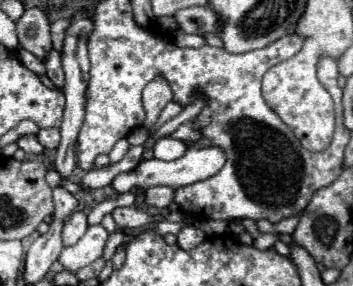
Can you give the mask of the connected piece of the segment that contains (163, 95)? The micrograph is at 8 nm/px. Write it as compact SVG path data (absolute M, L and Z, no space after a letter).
M156 76L152 82L146 84L144 92L142 92L142 104L148 112L148 118L146 118L146 128L150 128L154 124L154 120L158 118L160 110L174 98L172 90L170 90L170 84L162 78L162 76Z

